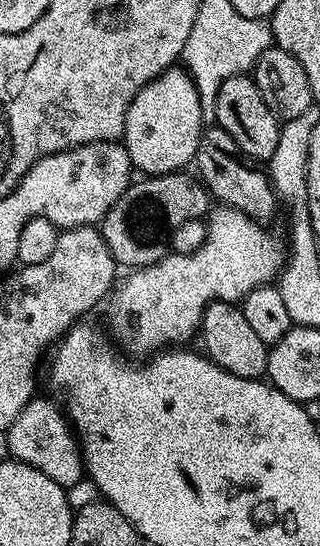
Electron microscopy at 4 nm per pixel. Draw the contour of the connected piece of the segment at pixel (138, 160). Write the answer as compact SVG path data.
M184 68L164 70L155 81L143 87L128 109L122 145L133 167L141 175L174 174L191 167L196 161L198 144L206 129L206 115L200 103L200 93L192 75Z

